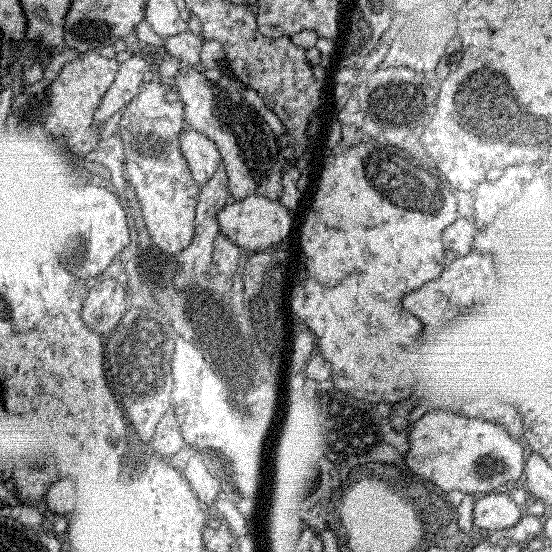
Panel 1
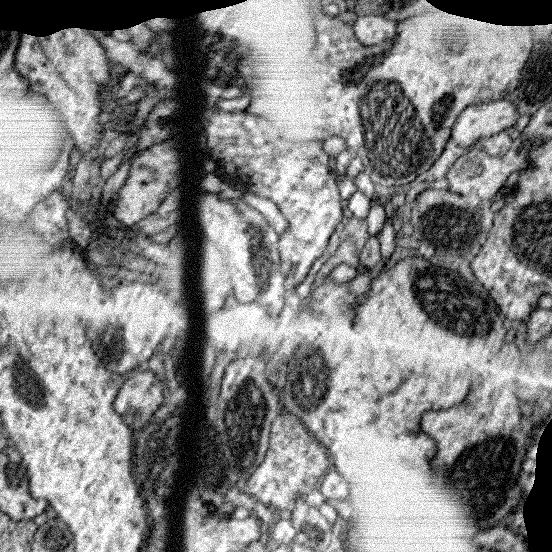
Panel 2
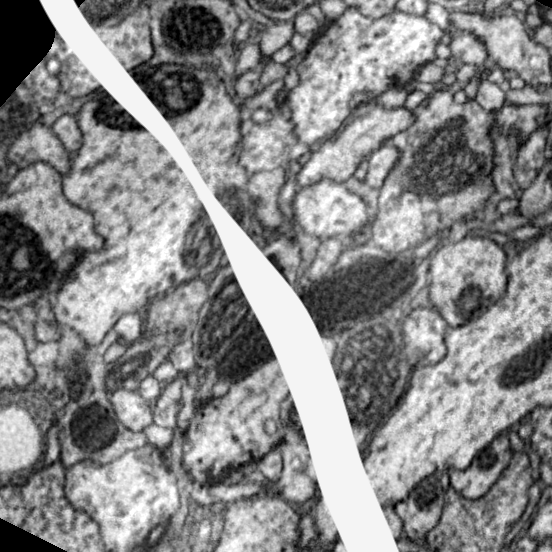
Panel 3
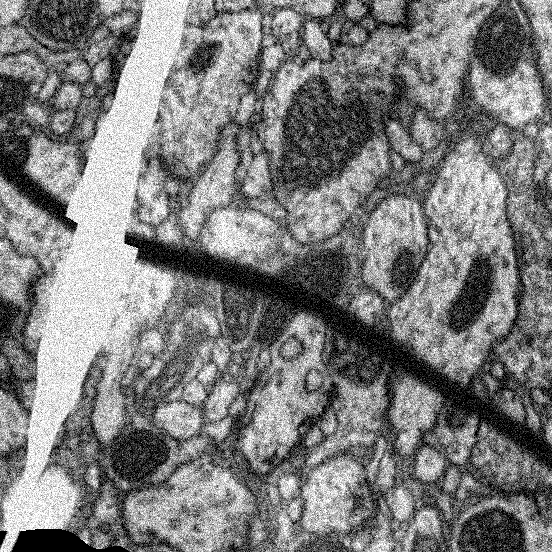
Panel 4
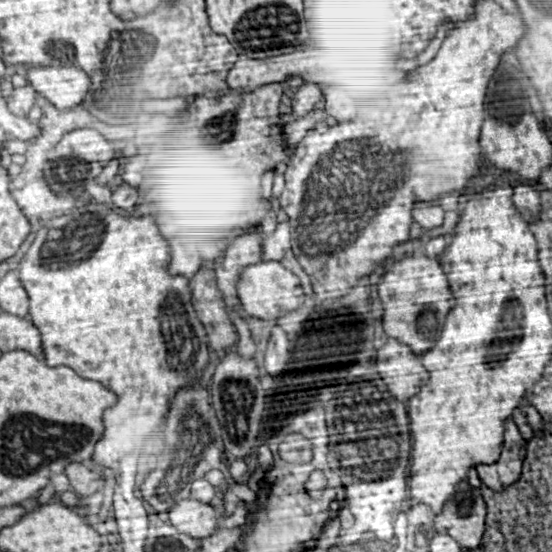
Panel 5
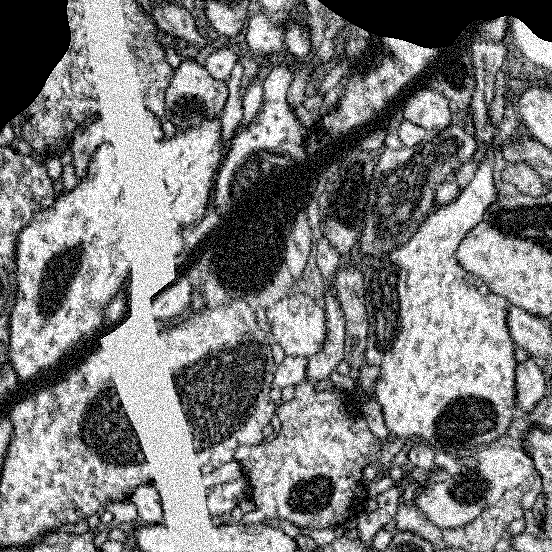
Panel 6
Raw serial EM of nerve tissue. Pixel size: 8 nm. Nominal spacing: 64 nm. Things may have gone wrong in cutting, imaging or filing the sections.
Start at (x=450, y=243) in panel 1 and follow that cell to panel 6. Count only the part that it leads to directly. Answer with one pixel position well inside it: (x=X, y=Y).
(x=530, y=386)

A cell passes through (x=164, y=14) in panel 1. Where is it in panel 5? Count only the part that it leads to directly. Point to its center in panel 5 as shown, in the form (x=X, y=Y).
(x=309, y=95)

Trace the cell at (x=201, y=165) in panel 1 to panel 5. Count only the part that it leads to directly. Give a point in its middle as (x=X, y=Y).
(x=276, y=247)

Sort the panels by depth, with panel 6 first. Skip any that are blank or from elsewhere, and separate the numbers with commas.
6, 5, 4, 3, 2, 1

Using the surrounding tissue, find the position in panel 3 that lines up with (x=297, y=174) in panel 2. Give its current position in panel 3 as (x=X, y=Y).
(x=355, y=50)

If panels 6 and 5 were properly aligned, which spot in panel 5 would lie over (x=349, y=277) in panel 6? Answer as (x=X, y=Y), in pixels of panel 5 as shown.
(x=222, y=344)

